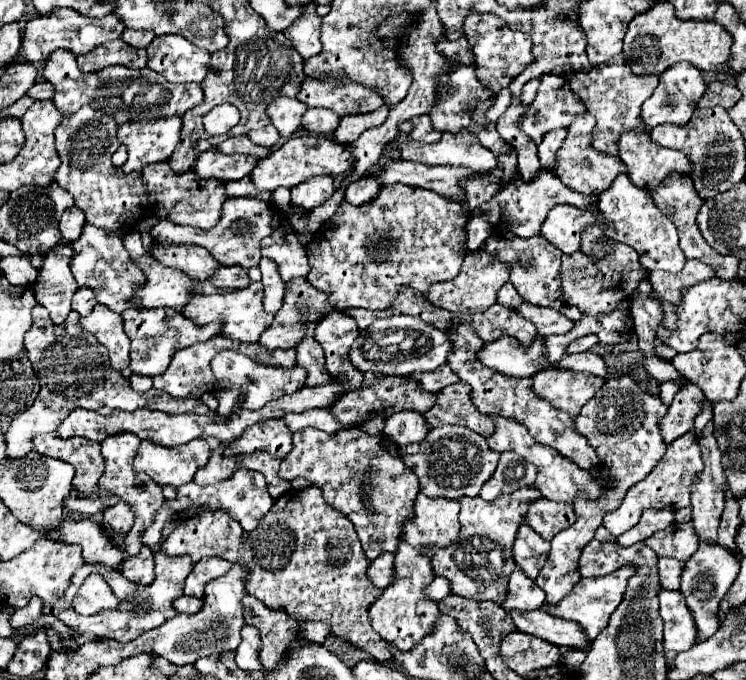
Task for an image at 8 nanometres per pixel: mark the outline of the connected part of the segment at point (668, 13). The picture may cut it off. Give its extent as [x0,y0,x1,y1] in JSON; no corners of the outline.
[622,3,730,75]

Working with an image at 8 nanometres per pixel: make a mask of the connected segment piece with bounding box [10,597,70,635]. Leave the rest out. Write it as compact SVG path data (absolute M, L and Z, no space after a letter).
M34 597L28 607L16 609L16 613L10 619L10 625L14 629L18 629L18 627L24 627L26 623L34 623L34 621L42 621L46 625L52 625L54 629L58 629L60 635L70 635L70 627L62 627L56 619L50 619L50 615L42 615L42 601L38 597Z

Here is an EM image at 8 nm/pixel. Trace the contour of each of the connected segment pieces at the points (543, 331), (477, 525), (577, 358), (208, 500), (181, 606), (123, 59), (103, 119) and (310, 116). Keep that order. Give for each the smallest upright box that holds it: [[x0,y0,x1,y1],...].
[[518,303,574,337],[432,487,542,603],[556,351,606,377],[142,471,274,547],[174,595,202,613],[78,39,136,73],[54,105,148,233],[302,109,340,133]]

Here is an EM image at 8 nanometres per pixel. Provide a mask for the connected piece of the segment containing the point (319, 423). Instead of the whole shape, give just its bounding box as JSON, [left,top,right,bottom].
[284,409,354,433]

